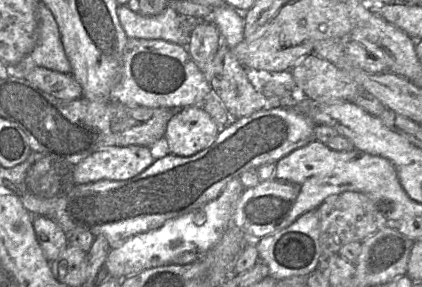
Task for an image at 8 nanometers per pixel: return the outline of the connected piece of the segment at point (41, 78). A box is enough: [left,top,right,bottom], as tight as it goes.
[25,67,82,100]

